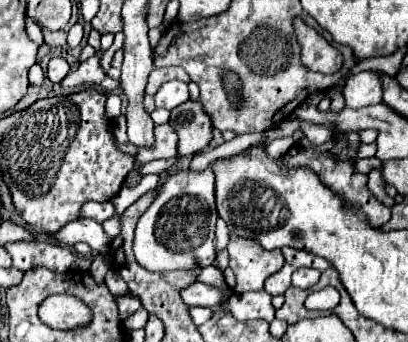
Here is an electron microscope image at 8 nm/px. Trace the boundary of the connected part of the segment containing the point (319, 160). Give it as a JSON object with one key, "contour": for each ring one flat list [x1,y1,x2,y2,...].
{"contour":[[346,133,346,137,330,139,328,143,320,145,316,149,314,147,308,147,306,149,306,147,302,147,302,141,300,141,298,143,298,151,294,155,286,155,284,157,284,163,288,167,308,167,308,169,312,169,330,191,334,191,338,197,342,197,342,201,348,201,352,205,358,205,360,211,366,215,366,219,368,219,368,223,372,227,382,227,390,219,390,209,386,205,382,205,378,199,374,199,374,195,366,187,368,177,356,173,354,167,352,167,352,161,356,157,358,143,360,143,358,133]]}

